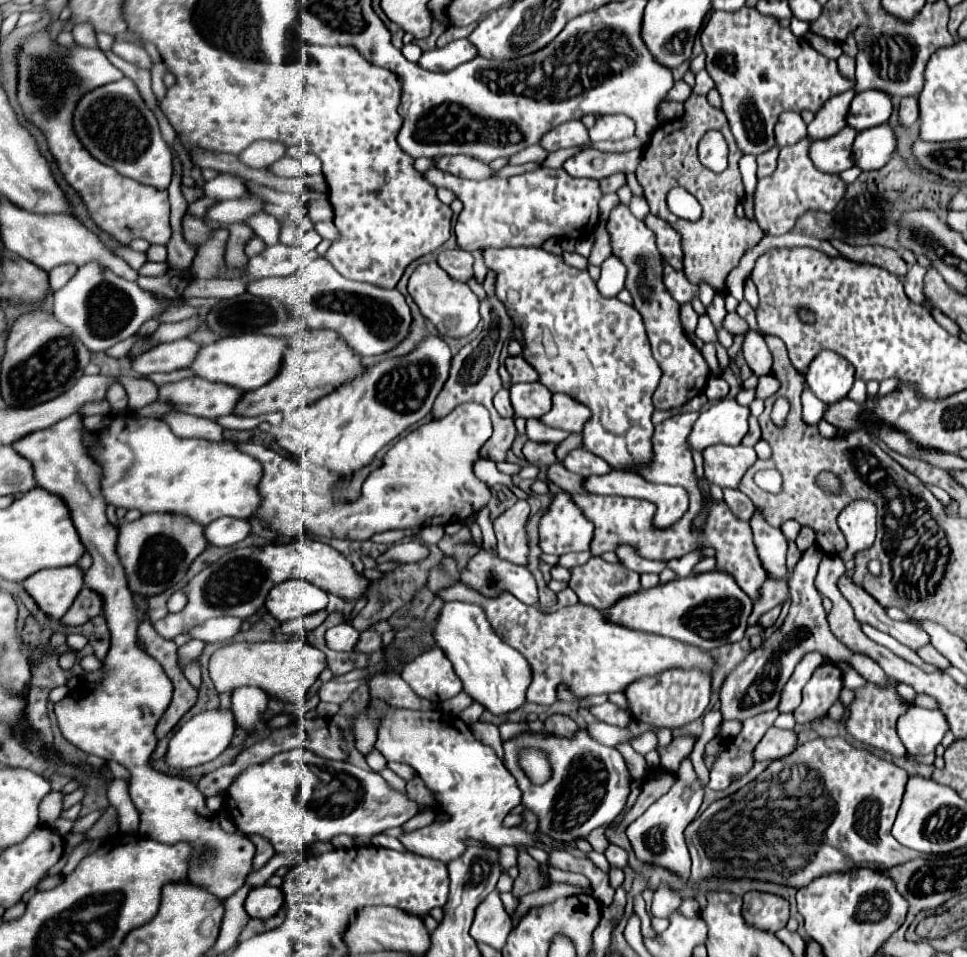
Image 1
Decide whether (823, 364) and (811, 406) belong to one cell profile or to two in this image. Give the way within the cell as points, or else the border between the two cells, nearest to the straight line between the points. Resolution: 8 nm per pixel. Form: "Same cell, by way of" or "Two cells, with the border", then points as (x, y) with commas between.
Two cells, with the border (805, 384), (809, 385), (809, 388), (811, 389), (813, 396), (816, 396), (820, 401), (827, 403), (829, 406)

